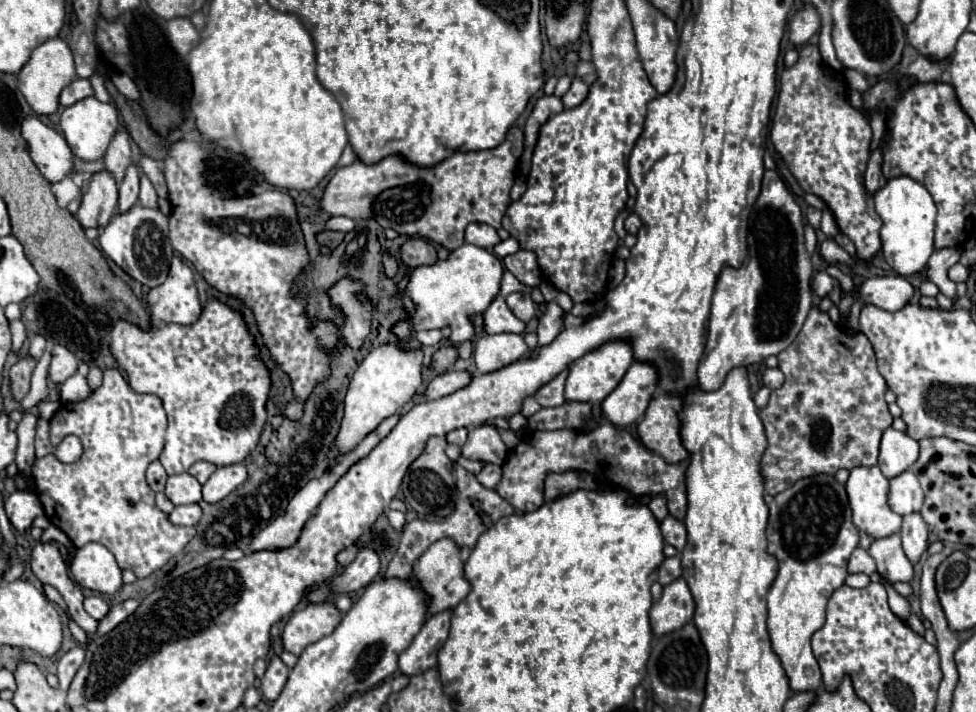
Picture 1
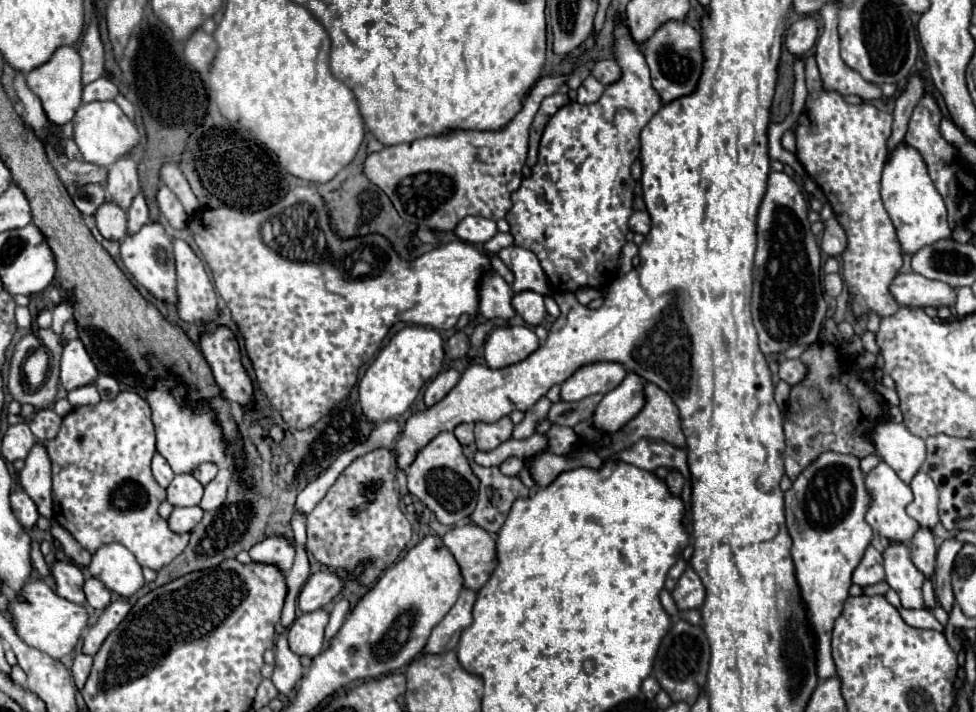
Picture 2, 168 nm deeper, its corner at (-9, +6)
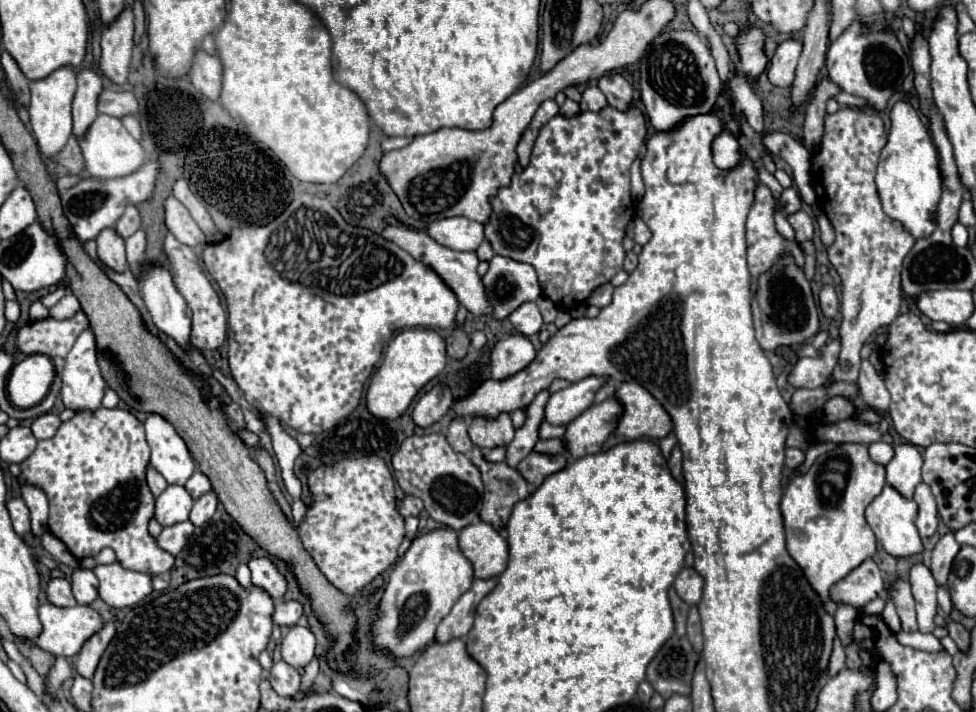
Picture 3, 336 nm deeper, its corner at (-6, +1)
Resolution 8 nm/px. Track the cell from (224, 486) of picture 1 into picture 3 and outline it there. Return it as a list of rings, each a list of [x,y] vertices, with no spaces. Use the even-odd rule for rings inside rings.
[[[213,492],[201,496],[199,500],[195,500],[193,508],[191,508],[191,524],[193,526],[203,526],[213,514],[215,514],[215,508],[217,508],[217,496]]]

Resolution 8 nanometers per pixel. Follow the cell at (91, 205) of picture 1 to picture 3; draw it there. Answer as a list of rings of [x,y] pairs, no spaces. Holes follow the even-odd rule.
[[[103,230],[97,236],[97,254],[99,260],[115,270],[115,272],[125,272],[127,270],[127,260],[125,260],[125,242],[117,238],[115,230]]]

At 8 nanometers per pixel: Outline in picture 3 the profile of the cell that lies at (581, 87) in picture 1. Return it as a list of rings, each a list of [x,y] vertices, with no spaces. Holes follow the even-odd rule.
[[[587,86],[583,92],[583,100],[581,100],[581,110],[591,110],[591,112],[599,112],[607,106],[607,98],[605,94],[597,88],[597,86]]]

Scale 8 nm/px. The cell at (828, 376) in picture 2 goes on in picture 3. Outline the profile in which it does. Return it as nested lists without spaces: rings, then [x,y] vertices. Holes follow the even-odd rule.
[[[787,448],[785,450],[785,464],[795,470],[797,466],[801,466],[805,462],[805,452],[799,450],[799,448]]]

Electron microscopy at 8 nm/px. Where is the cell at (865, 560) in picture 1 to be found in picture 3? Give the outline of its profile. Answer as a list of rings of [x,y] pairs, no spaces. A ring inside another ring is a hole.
[[[869,558],[855,570],[851,570],[843,580],[831,586],[831,600],[835,604],[847,604],[859,610],[867,602],[879,598],[883,590],[883,574]]]

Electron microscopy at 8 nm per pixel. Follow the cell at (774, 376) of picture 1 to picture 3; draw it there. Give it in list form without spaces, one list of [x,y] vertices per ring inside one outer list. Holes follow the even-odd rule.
[[[835,338],[829,344],[825,344],[825,348],[817,358],[801,358],[795,364],[793,372],[789,374],[789,384],[793,384],[795,388],[819,388],[827,384],[837,364],[839,350],[841,344]]]

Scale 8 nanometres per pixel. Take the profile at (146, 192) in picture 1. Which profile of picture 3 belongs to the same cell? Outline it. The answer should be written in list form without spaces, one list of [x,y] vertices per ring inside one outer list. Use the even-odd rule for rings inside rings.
[[[169,196],[165,202],[165,226],[181,244],[187,244],[193,248],[207,244],[203,230],[195,224],[189,210],[173,196]]]

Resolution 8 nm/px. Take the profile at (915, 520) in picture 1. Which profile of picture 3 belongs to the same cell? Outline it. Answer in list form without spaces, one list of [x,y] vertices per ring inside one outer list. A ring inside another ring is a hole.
[[[915,564],[909,572],[909,584],[913,590],[915,606],[917,606],[917,622],[919,632],[933,632],[935,630],[935,614],[937,614],[937,582],[931,570],[923,564]]]

